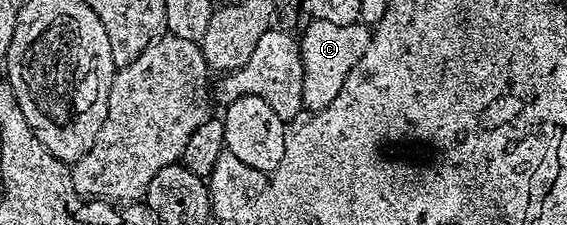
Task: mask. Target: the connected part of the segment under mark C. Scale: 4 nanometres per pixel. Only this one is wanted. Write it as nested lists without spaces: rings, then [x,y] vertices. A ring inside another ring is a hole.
[[[311,19],[303,34],[298,36],[299,52],[303,61],[303,106],[314,113],[325,109],[337,93],[341,93],[341,85],[345,85],[345,77],[361,61],[361,53],[369,49],[372,28],[360,21],[349,25],[333,25],[333,21]]]

